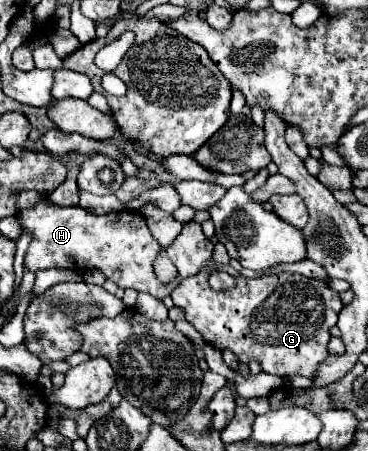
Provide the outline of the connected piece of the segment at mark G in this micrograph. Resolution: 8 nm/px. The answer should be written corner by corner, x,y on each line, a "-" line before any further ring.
211,261
211,265
213,269
233,273
237,277
237,287
221,293
211,291
207,285
209,273
203,269
197,275
183,279
171,293
175,307
185,311
185,319
203,335
203,341
219,351
229,349
243,365
249,365
255,359
265,373
277,377
305,375
313,379
319,363
329,357
329,329
337,323
339,311
343,309
341,295
327,283
299,273
247,279
231,265
221,267
215,261

